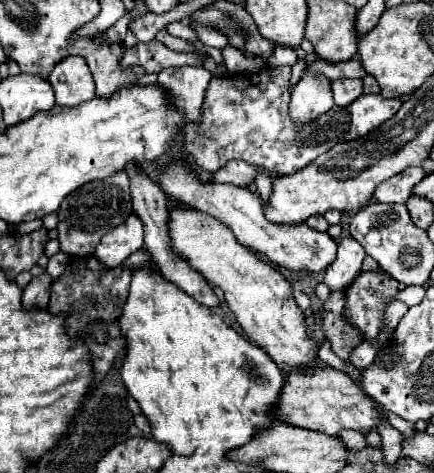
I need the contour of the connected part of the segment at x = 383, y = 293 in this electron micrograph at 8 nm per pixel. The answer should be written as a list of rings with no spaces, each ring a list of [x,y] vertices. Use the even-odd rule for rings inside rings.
[[[361,272],[353,284],[349,286],[349,290],[345,292],[347,298],[347,308],[345,308],[345,318],[349,318],[349,322],[353,326],[357,326],[367,340],[375,340],[381,326],[383,326],[383,312],[389,300],[393,300],[393,296],[397,294],[397,286],[399,282],[395,282],[393,278],[385,278],[381,274],[375,272]]]

